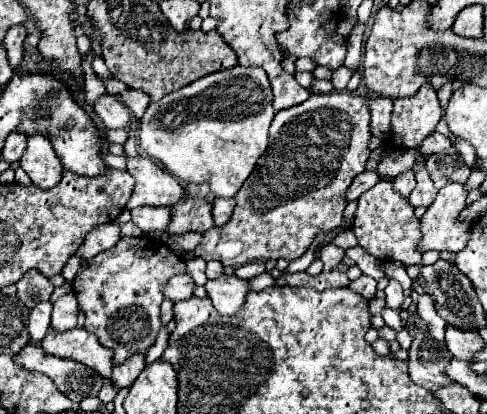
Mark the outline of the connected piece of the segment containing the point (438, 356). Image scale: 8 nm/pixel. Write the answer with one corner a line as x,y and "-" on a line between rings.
418,311
410,315
406,329
412,337
412,347
410,347
410,359
408,359
408,369
410,369
410,379
428,389
436,391
438,387
448,387
454,381
448,379
444,367
452,361
452,353
448,351
446,343
436,341
428,331
418,329

